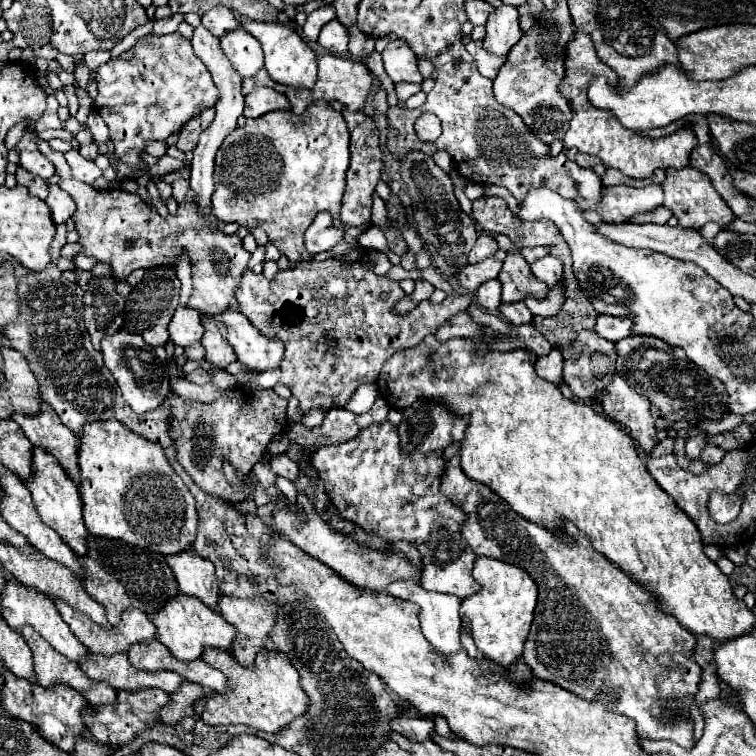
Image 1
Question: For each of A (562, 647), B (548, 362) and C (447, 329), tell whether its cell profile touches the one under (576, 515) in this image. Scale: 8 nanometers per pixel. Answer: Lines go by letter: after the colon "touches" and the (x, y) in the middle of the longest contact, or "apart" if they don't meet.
A: touches (587, 540)
B: touches (542, 376)
C: touches (450, 339)

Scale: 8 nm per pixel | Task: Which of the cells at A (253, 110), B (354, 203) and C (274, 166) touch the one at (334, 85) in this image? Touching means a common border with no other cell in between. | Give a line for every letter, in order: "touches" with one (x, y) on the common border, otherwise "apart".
A: touches (287, 100)
B: touches (352, 110)
C: touches (307, 105)

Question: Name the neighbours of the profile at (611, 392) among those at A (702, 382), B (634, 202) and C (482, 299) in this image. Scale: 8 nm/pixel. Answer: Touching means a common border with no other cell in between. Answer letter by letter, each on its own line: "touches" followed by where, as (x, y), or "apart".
A: touches (633, 389)
B: apart
C: apart

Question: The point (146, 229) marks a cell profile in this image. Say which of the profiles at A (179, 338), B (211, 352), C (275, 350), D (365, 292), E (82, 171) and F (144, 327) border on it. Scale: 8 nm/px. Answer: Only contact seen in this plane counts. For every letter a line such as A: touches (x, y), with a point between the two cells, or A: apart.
A: touches (196, 309)
B: touches (212, 318)
C: touches (227, 309)
D: touches (239, 284)
E: touches (72, 174)
F: touches (160, 265)

